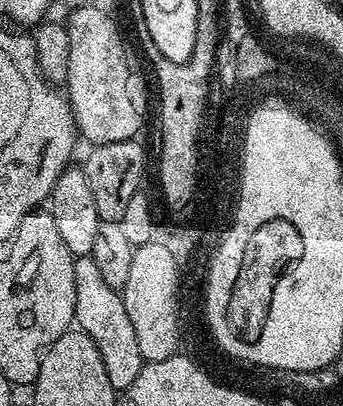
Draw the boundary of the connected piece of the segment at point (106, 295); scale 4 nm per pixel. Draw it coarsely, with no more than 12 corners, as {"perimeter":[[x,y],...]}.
{"perimeter":[[92,255],[75,260],[76,328],[107,379],[135,383],[146,362],[120,292]]}

